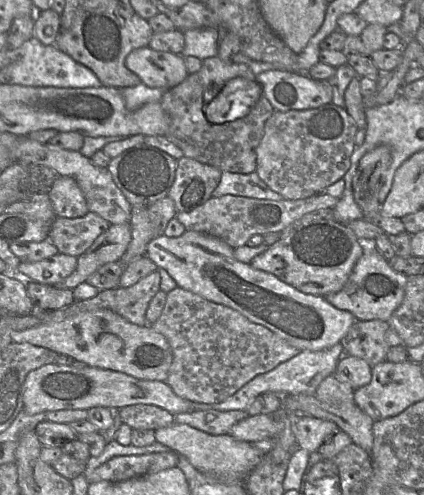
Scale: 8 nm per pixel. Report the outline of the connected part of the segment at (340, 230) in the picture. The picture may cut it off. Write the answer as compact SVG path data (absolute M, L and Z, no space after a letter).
M299 219L281 232L280 238L249 265L273 274L306 294L326 296L346 284L364 250L362 242L347 224L334 219Z

